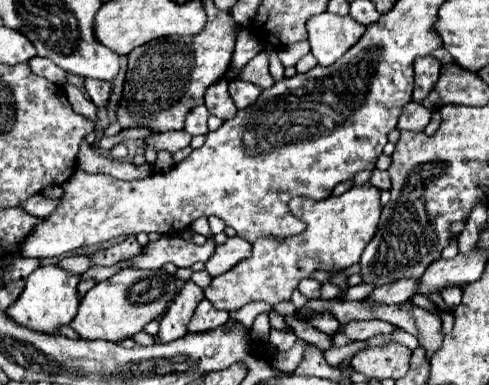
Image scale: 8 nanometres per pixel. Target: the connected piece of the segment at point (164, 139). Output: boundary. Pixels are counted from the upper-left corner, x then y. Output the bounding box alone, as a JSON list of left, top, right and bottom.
[146,132,192,154]

